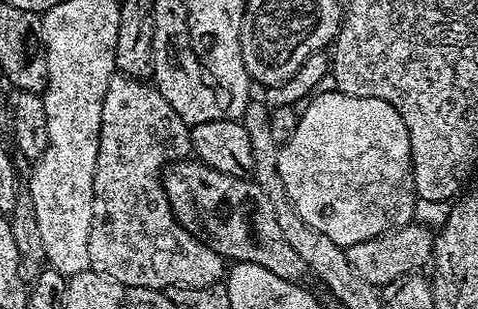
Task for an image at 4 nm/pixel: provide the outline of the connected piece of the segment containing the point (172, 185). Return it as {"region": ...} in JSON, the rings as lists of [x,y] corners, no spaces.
{"region":[[[195,157],[177,159],[174,163],[165,166],[162,172],[164,181],[164,192],[170,201],[170,209],[174,217],[195,239],[202,241],[214,253],[218,253],[225,261],[232,263],[253,263],[262,265],[262,269],[270,269],[274,277],[282,277],[291,283],[300,283],[303,275],[307,276],[309,270],[307,265],[298,257],[293,246],[286,241],[281,226],[277,222],[277,214],[274,213],[274,205],[269,197],[262,193],[252,177],[230,177],[230,173],[218,173],[218,169],[207,167]]]}

